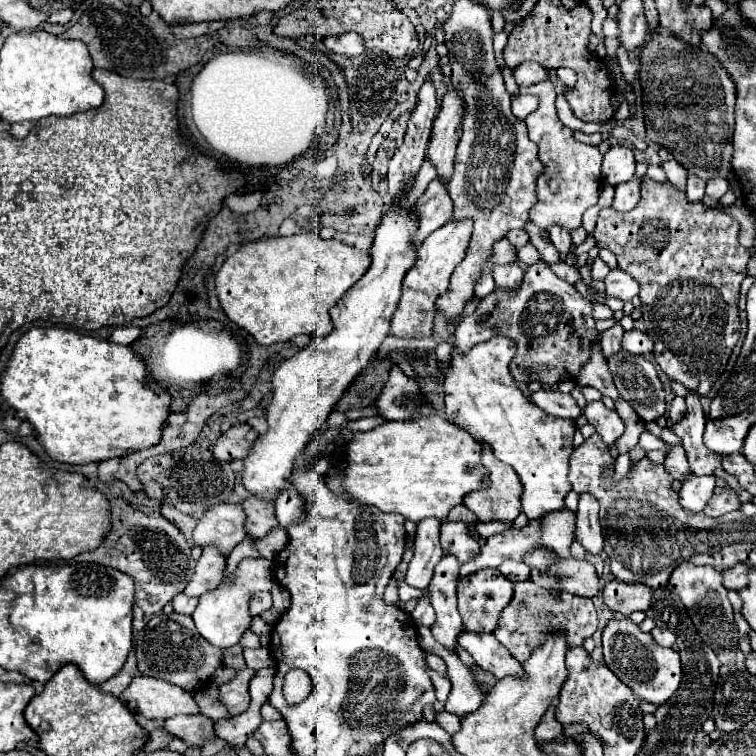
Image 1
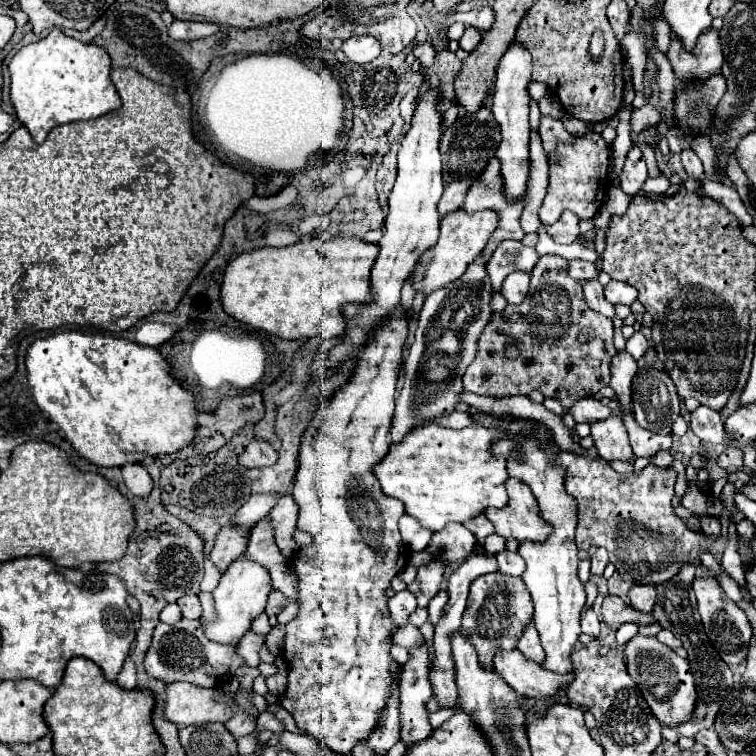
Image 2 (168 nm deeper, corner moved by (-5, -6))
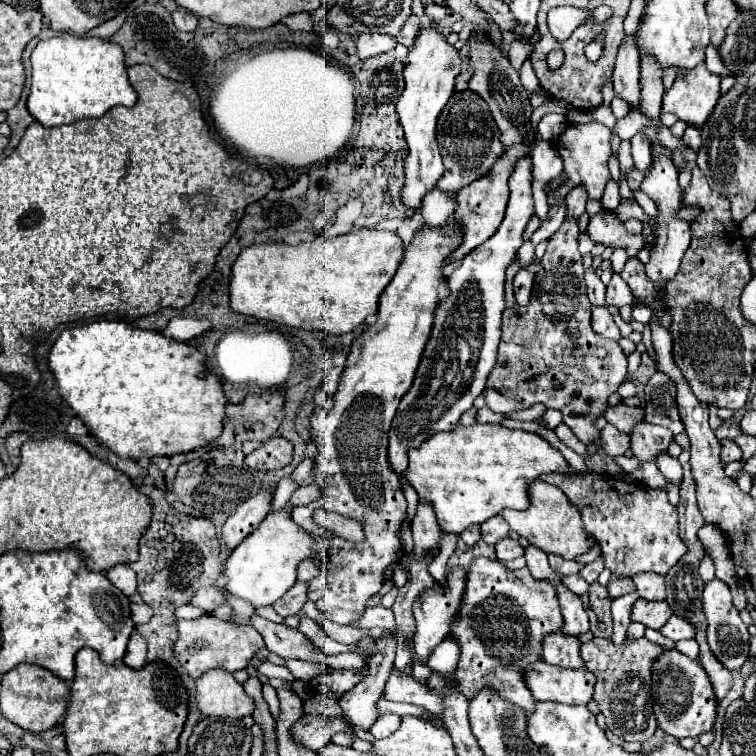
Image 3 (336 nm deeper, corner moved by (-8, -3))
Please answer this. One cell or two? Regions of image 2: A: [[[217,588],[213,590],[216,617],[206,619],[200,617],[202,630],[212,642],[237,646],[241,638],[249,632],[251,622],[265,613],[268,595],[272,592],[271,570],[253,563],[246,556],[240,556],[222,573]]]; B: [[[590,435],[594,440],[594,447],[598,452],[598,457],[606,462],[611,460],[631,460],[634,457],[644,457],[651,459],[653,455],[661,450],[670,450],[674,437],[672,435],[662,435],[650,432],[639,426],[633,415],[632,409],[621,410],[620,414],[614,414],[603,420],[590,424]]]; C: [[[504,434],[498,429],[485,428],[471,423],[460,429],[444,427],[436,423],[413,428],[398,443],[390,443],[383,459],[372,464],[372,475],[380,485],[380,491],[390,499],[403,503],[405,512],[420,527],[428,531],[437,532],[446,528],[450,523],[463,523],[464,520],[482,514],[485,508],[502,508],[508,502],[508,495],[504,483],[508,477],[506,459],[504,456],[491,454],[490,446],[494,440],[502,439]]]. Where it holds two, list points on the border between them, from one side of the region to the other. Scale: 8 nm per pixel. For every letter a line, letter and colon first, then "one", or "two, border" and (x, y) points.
A: one
B: two, border (620, 414), (619, 416), (627, 432), (630, 448), (634, 456)
C: one

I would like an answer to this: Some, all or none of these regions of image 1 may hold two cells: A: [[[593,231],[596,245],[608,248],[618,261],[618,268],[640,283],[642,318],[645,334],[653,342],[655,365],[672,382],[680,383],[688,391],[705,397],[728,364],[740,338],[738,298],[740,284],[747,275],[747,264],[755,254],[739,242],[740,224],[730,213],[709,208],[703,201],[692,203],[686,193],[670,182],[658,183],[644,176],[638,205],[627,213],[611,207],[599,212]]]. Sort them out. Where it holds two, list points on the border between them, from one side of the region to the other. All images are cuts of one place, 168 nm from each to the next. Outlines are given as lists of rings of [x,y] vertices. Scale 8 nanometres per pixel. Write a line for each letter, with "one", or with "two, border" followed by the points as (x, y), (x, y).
A: one

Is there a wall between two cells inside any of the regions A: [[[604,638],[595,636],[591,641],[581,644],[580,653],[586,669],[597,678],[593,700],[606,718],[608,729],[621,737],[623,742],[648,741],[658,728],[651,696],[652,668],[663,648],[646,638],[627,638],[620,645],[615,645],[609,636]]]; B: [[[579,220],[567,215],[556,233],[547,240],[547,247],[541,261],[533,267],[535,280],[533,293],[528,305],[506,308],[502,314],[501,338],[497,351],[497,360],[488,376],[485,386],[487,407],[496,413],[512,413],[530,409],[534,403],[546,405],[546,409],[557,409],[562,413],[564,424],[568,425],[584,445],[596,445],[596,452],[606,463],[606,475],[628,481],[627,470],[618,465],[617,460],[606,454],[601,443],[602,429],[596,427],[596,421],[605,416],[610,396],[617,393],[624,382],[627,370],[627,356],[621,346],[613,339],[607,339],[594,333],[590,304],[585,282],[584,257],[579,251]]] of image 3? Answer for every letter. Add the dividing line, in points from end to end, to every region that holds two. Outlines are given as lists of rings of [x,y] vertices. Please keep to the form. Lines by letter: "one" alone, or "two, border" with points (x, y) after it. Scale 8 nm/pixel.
A: one
B: one

